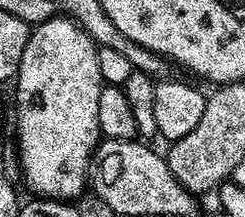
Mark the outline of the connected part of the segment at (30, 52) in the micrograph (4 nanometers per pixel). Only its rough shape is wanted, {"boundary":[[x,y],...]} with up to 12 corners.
{"boundary":[[37,23],[18,85],[35,195],[78,200],[100,132],[98,46]]}

